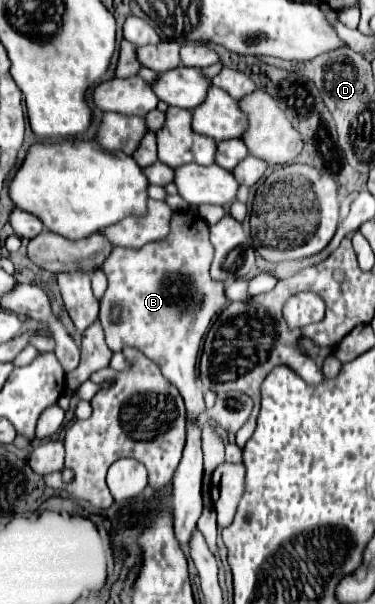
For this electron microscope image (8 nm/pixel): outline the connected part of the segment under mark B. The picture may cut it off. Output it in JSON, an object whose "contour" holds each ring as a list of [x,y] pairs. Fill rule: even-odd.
{"contour":[[[197,212],[175,214],[171,238],[151,242],[141,248],[115,248],[111,258],[103,264],[109,286],[101,298],[99,320],[105,330],[105,342],[113,352],[125,344],[141,350],[147,358],[157,362],[163,376],[179,390],[187,406],[187,418],[201,418],[203,390],[197,382],[197,354],[201,338],[207,332],[213,316],[225,304],[225,284],[209,276],[209,262],[213,260],[213,246],[209,242],[209,228]],[[111,306],[123,306],[121,322],[113,324],[109,318]]]}

